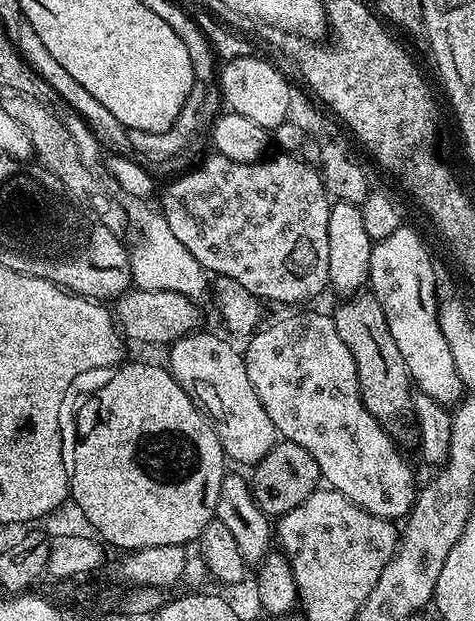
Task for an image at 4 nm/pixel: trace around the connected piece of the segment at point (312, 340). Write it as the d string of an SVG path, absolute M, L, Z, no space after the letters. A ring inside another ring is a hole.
M305 310L294 311L297 312L294 316L285 316L282 320L275 321L274 324L266 323L264 327L248 337L246 344L249 345L244 345L243 348L245 365L247 366L247 378L251 378L251 386L255 386L255 394L259 394L259 402L263 402L263 410L267 410L267 415L271 417L271 422L275 422L278 433L284 439L298 443L299 446L307 450L307 454L317 463L320 479L328 487L333 488L339 494L343 494L352 504L358 504L363 510L367 510L371 514L382 516L384 520L400 521L402 518L408 517L419 491L419 484L413 481L413 468L401 457L400 450L393 445L393 440L389 437L392 435L387 431L385 425L379 423L369 413L367 406L363 406L359 382L357 381L357 371L355 370L355 358L351 358L351 350L347 350L347 342L343 342L343 338L339 338L339 330L335 330L335 322L332 315L325 313L324 316L321 312L301 311Z

